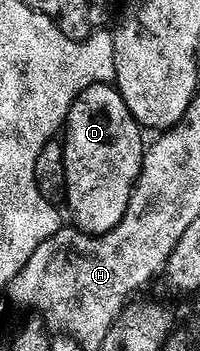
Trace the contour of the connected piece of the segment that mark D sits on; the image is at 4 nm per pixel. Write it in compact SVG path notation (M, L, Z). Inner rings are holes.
M114 84L89 87L73 103L71 114L67 116L63 141L67 176L66 208L71 209L71 217L75 220L72 221L74 228L80 233L88 233L91 237L103 237L109 231L118 229L121 219L125 219L125 211L129 207L132 195L135 194L135 184L139 182L143 170L143 136L144 130L129 111L125 99Z

